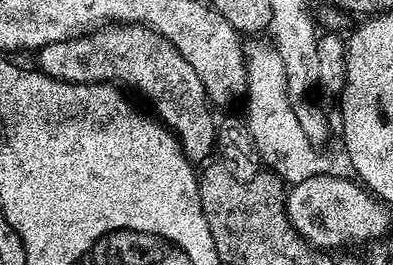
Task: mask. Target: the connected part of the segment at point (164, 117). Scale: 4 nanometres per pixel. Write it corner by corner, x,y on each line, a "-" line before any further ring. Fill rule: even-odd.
114,23
98,27
88,35
55,41
40,48
35,58
36,66
45,74
68,83
130,83
143,98
149,99
156,118
176,135
190,161
208,160
208,155
214,154
217,123
203,81
199,81
199,73
191,69
183,53
155,29
141,23

